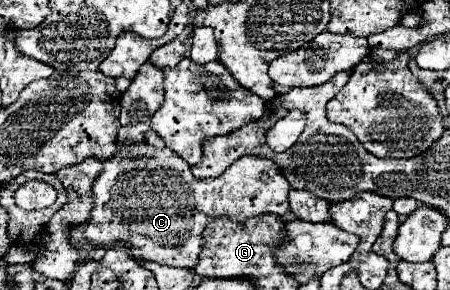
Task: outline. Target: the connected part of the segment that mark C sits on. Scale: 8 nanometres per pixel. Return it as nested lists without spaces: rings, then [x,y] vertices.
[[[145,142],[137,144],[117,144],[115,156],[101,160],[103,170],[93,182],[93,200],[95,206],[91,210],[91,218],[85,224],[85,238],[95,246],[135,246],[141,250],[145,262],[157,262],[177,268],[193,268],[197,264],[197,256],[201,252],[201,234],[211,218],[229,216],[237,222],[243,222],[251,216],[259,216],[265,212],[273,212],[277,216],[285,216],[291,212],[287,194],[291,190],[289,182],[283,178],[279,166],[269,158],[255,158],[245,154],[239,162],[233,162],[219,178],[215,180],[197,180],[189,164],[177,156],[169,148],[155,148]]]

